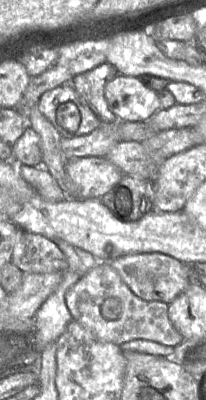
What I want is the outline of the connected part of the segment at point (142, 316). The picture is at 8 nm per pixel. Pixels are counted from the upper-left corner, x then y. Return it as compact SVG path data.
M109 262L98 263L81 274L80 279L66 292L65 300L73 320L89 329L101 341L120 346L143 339L171 347L177 347L185 341L169 319L169 305L136 296Z

